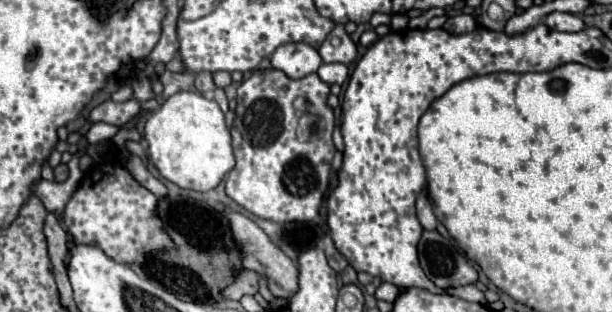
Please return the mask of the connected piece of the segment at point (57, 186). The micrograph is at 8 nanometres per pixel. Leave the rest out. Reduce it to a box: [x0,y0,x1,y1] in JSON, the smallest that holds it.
[32,151,84,215]

